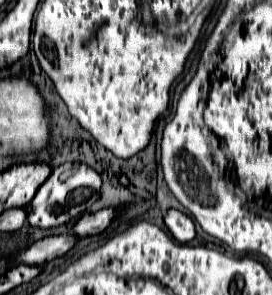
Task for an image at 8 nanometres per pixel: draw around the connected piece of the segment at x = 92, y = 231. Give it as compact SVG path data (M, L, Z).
M101 209L97 213L85 213L75 225L73 225L73 235L77 237L87 237L87 235L97 235L107 229L111 219L115 217L113 209Z

